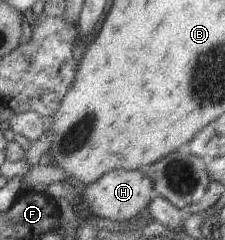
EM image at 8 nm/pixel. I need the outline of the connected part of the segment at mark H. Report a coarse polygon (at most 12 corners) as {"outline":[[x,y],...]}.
{"outline":[[111,169],[82,186],[96,217],[131,220],[145,212],[153,183],[140,169]]}

